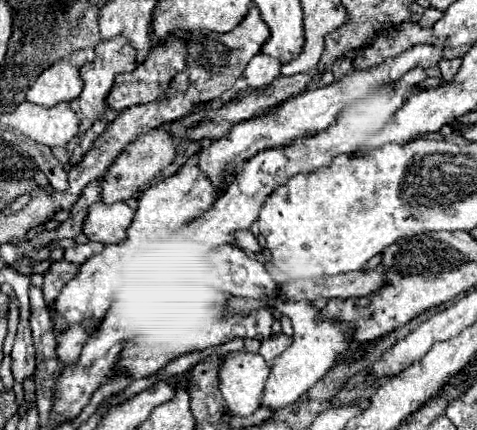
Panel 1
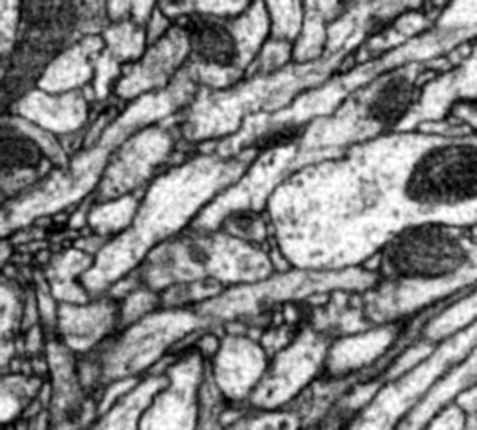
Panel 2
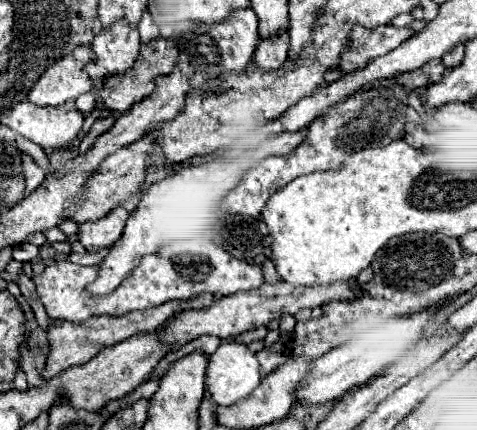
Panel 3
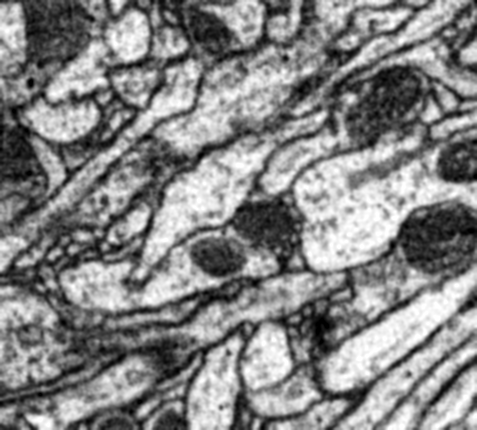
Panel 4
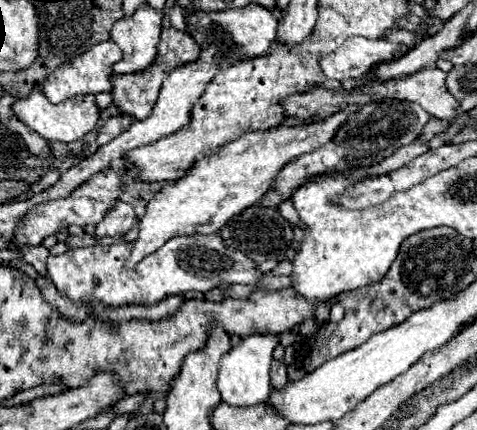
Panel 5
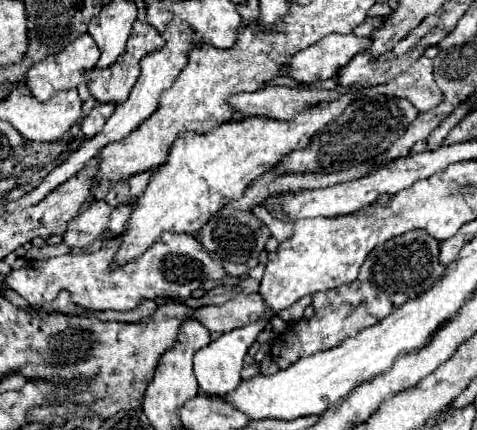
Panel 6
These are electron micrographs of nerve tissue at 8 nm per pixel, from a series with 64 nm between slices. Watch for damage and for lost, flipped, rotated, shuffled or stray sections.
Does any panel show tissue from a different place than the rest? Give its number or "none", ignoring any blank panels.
none

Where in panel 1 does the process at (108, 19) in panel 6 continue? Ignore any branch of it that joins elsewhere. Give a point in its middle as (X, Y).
(116, 56)

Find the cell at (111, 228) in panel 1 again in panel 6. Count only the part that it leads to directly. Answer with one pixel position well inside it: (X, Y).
(87, 228)

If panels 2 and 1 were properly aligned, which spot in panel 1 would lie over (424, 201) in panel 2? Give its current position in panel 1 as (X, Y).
(417, 208)

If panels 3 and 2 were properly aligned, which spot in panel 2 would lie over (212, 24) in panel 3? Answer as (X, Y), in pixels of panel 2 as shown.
(221, 11)

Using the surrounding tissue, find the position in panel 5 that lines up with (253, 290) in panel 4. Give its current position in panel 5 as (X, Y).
(239, 300)

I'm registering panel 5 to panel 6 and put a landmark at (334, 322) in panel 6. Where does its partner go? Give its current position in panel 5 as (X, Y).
(362, 321)

